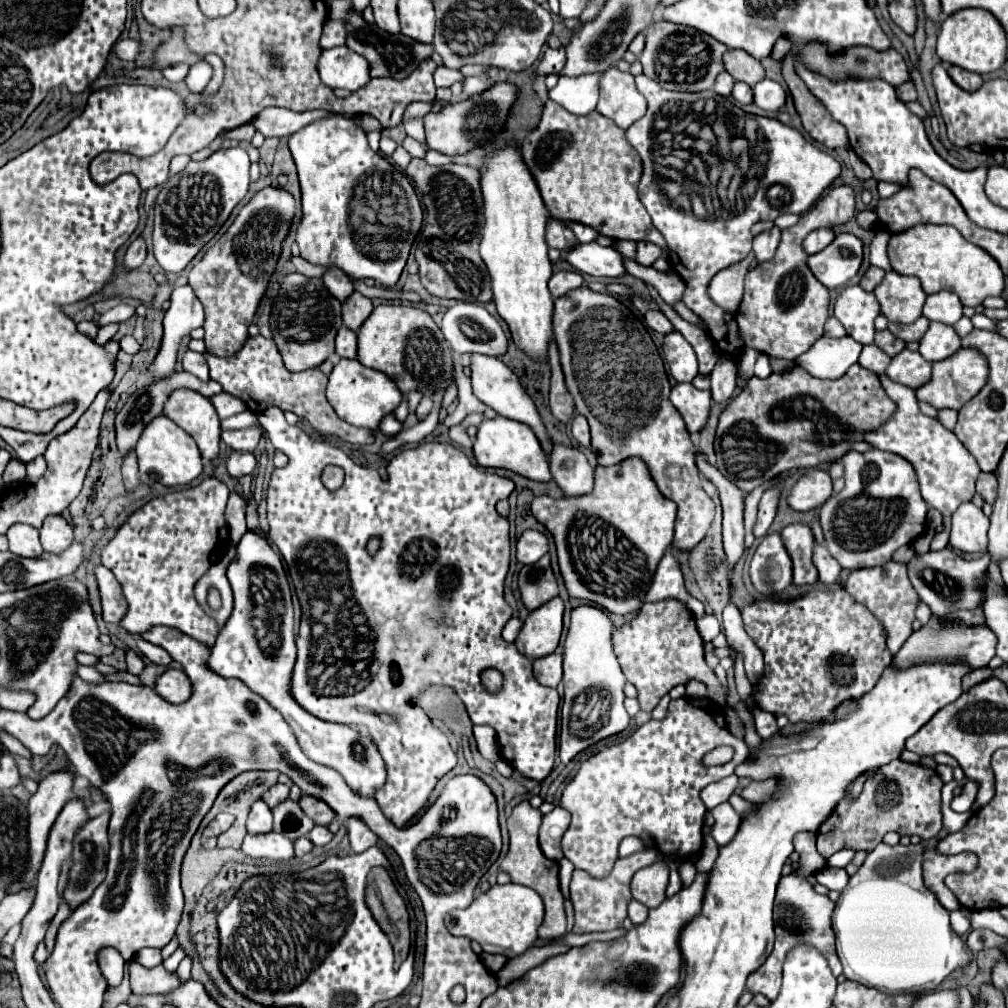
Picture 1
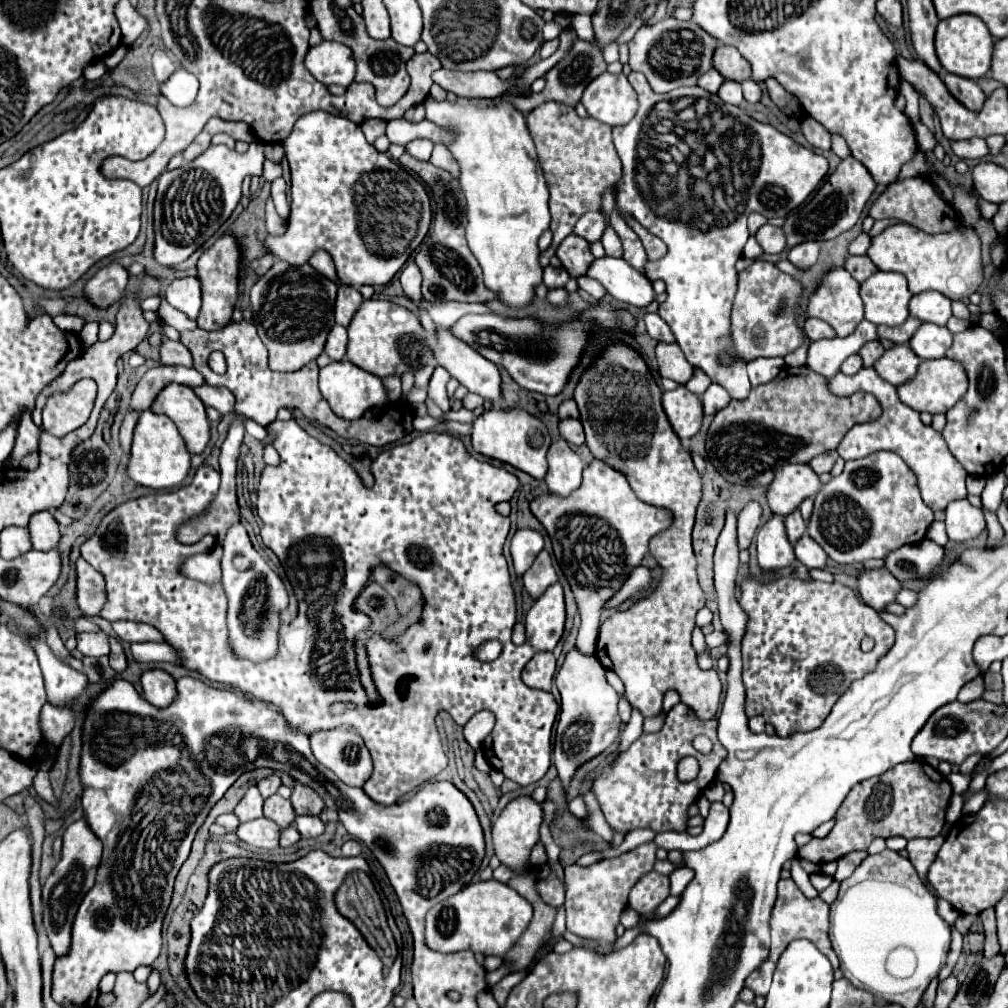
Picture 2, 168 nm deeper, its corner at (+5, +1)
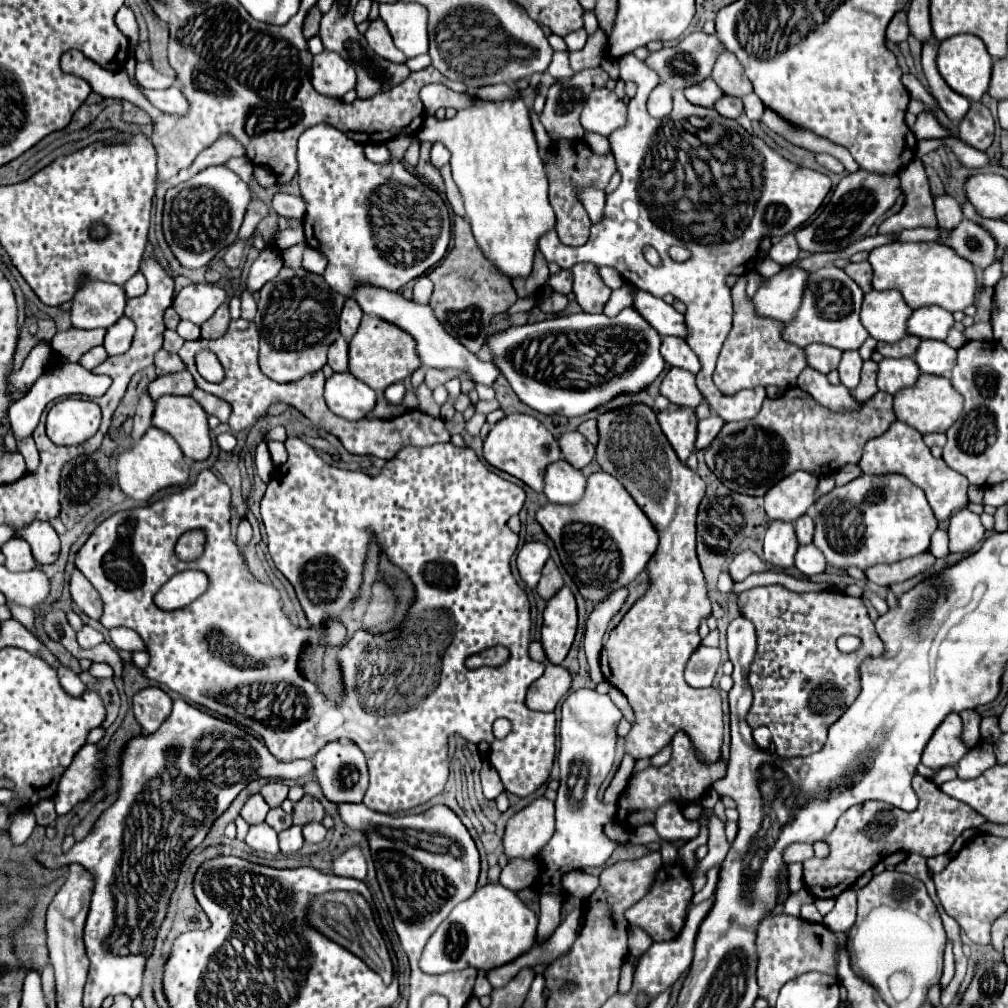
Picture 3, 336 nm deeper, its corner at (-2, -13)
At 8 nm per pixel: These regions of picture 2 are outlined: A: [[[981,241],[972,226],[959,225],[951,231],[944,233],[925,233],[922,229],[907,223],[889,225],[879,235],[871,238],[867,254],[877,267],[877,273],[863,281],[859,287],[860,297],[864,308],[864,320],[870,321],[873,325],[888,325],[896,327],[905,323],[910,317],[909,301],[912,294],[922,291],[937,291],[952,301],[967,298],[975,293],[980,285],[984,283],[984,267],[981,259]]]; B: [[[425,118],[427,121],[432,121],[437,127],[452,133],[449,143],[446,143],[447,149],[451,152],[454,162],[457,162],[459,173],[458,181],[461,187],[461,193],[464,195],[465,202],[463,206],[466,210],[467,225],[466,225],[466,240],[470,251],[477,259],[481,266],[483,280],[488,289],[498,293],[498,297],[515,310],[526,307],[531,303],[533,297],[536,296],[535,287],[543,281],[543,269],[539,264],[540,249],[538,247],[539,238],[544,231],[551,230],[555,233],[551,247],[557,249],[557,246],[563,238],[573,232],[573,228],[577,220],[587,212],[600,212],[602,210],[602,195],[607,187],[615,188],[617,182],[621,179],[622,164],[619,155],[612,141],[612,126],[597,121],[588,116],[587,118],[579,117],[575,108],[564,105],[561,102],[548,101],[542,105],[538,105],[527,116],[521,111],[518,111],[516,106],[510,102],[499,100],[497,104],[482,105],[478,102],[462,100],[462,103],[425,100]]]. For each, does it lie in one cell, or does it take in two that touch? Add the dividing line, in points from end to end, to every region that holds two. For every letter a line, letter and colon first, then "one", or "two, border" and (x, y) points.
A: two, border (878, 270), (900, 272), (906, 279), (908, 290), (912, 293)
B: two, border (526, 116), (526, 124), (549, 193), (547, 203), (550, 229)

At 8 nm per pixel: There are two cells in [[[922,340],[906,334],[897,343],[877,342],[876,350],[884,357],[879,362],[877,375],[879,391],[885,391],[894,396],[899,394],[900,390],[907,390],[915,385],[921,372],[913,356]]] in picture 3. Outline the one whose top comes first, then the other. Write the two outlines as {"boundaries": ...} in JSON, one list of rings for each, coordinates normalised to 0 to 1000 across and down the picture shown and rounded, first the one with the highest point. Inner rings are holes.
{"boundaries":[[[[899,331],[890,340],[870,339],[869,347],[876,352],[877,355],[896,355],[908,352],[913,340],[916,336],[907,332]]],[[[904,354],[877,355],[872,359],[870,383],[872,388],[887,393],[893,387],[900,387],[908,382],[913,371],[911,361]]]]}

